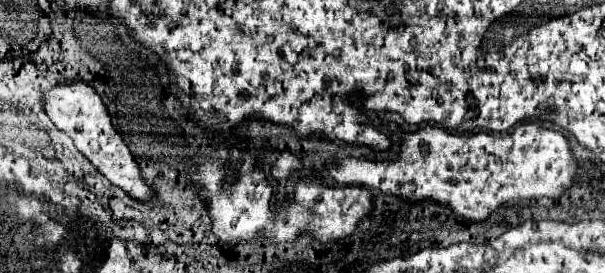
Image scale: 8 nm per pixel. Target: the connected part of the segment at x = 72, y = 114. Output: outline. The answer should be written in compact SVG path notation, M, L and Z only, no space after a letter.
M71 80L69 84L61 84L61 86L51 88L43 96L43 104L45 104L45 112L51 118L51 122L75 142L77 150L103 176L107 176L111 180L111 184L123 188L131 198L137 198L137 200L149 200L153 196L151 188L141 178L139 166L133 160L127 144L113 128L107 106L103 104L101 96L85 80Z

